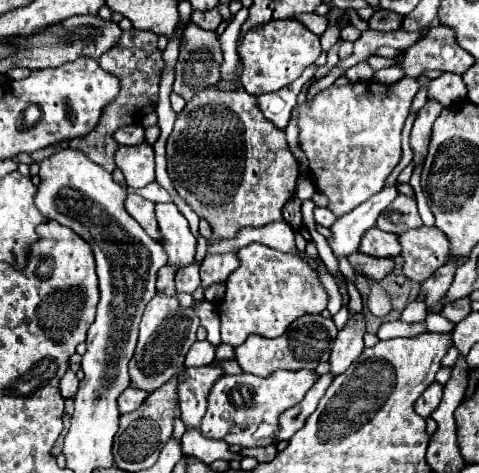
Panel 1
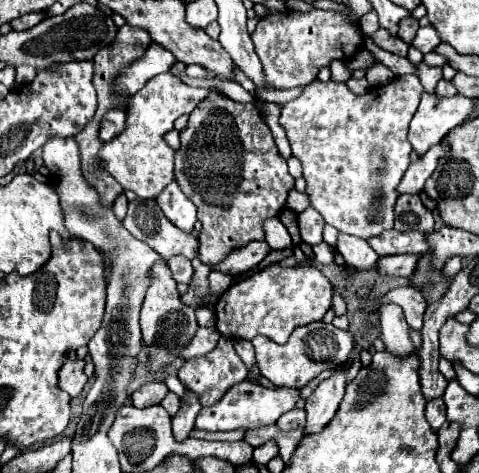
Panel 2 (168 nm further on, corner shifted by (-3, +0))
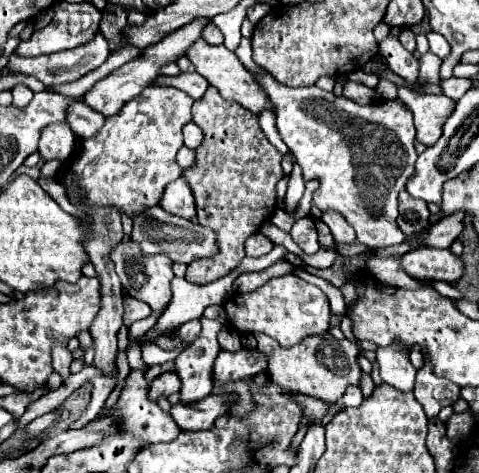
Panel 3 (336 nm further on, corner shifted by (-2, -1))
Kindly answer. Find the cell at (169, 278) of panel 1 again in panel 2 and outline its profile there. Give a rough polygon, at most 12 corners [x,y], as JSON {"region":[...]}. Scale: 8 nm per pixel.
{"region":[[170,257],[166,263],[178,283],[190,283],[194,269],[188,257]]}

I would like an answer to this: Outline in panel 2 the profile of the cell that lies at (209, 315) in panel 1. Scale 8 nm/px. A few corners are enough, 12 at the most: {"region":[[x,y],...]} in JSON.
{"region":[[232,341],[190,359],[182,385],[210,407],[248,377]]}

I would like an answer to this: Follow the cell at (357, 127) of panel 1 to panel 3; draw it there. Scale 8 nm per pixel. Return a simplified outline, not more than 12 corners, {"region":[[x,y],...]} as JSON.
{"region":[[257,76],[315,204],[405,242],[413,114]]}

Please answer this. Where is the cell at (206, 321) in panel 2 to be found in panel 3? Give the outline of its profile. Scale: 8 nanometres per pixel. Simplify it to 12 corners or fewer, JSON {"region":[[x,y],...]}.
{"region":[[201,318],[197,340],[175,360],[183,402],[213,390],[221,324]]}

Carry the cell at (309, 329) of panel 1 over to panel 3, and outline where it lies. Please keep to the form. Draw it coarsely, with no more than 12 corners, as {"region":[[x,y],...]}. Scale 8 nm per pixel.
{"region":[[329,332],[283,348],[255,334],[283,388],[333,404],[359,386],[359,346]]}

